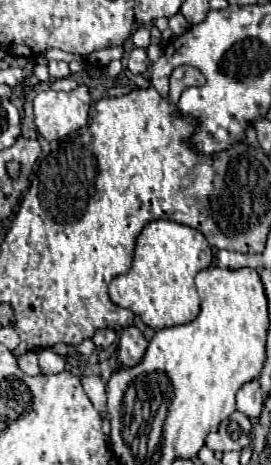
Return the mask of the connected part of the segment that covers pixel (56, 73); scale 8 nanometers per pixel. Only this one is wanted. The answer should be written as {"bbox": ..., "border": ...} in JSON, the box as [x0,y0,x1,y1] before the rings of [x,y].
{"bbox":[48,60,70,78],"border":[[[56,60],[48,62],[48,72],[50,72],[50,78],[66,78],[66,76],[70,76],[68,64],[66,62],[56,62]]]}

